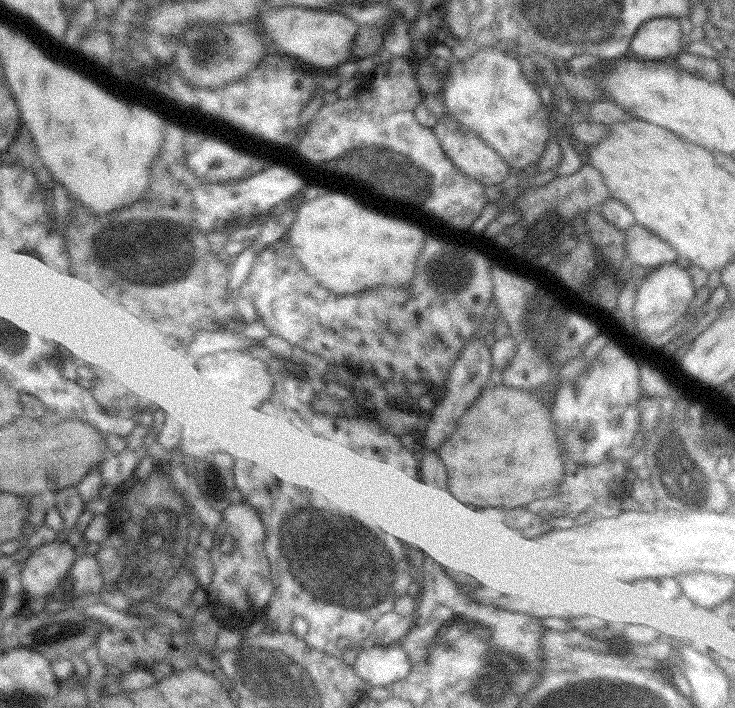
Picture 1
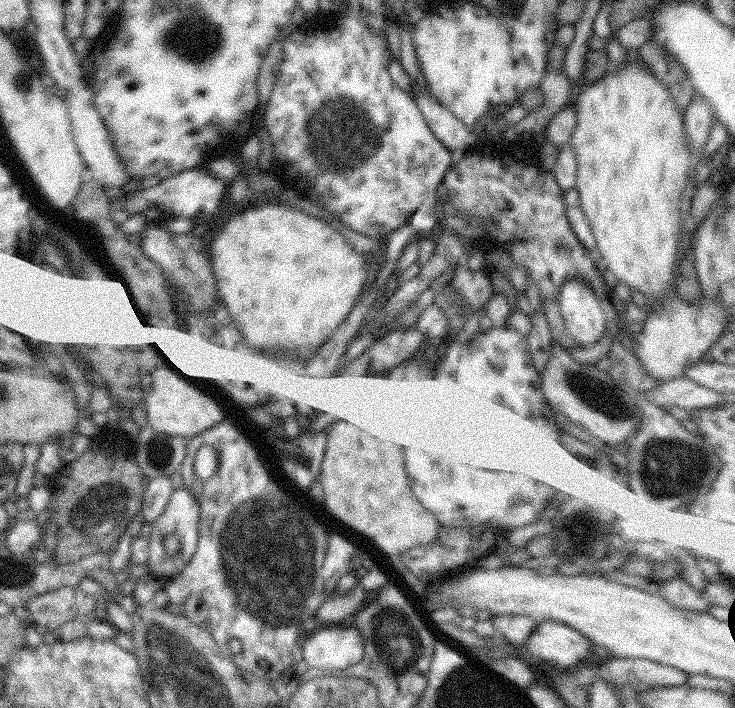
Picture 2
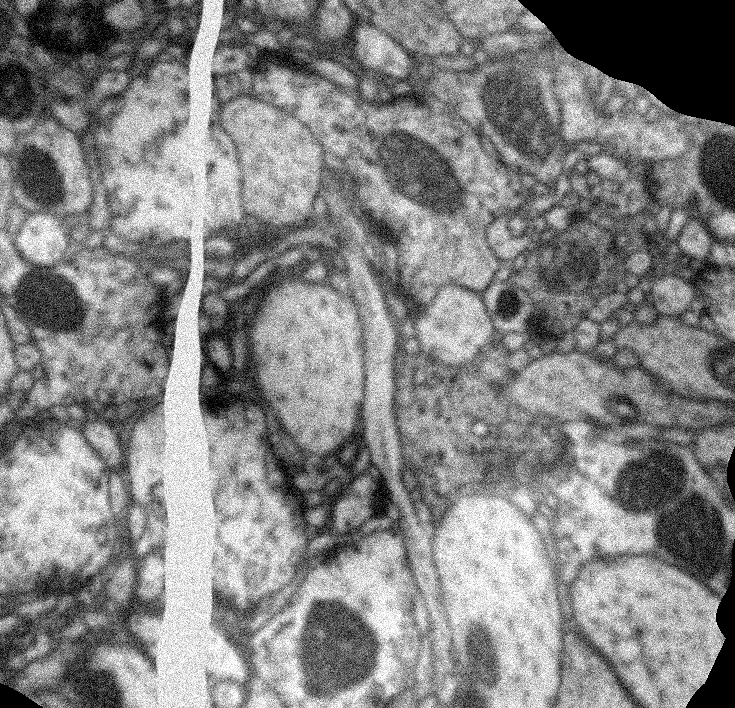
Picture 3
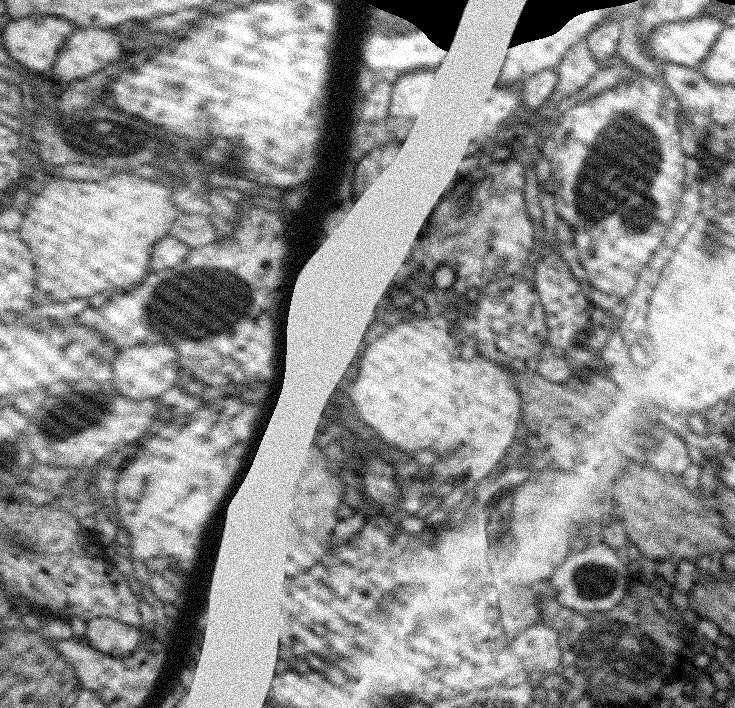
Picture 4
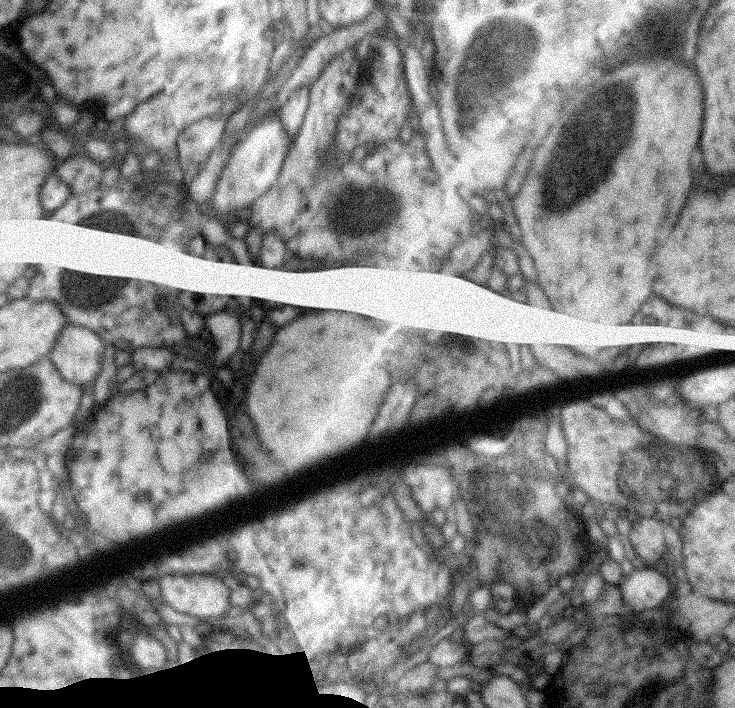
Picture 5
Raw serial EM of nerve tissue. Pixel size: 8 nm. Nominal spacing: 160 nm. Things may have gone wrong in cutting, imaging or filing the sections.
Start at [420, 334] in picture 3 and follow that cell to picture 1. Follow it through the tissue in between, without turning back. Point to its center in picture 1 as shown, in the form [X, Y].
[230, 380]

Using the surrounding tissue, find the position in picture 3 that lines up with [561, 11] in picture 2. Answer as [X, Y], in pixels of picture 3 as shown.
[2, 483]

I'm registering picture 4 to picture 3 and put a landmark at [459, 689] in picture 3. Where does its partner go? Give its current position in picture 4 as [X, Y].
[734, 172]

